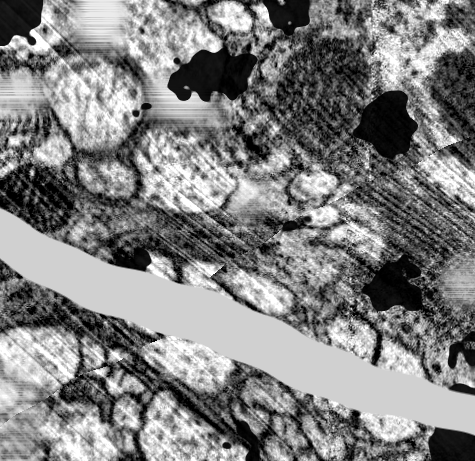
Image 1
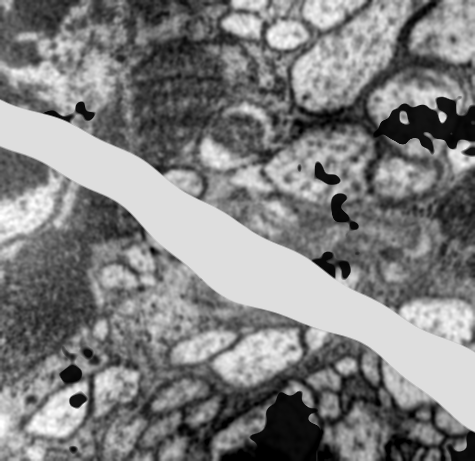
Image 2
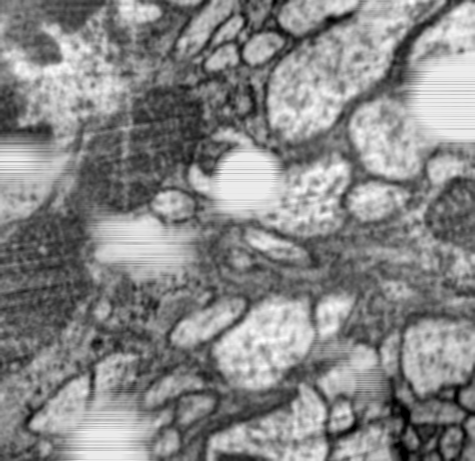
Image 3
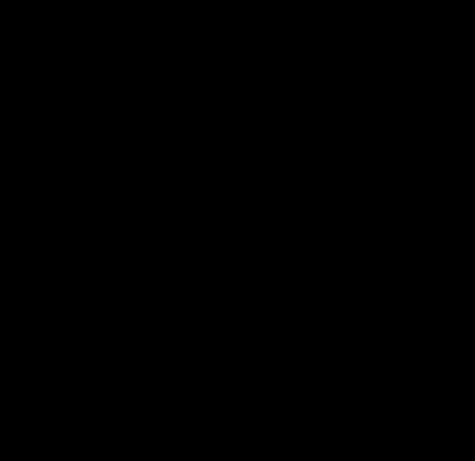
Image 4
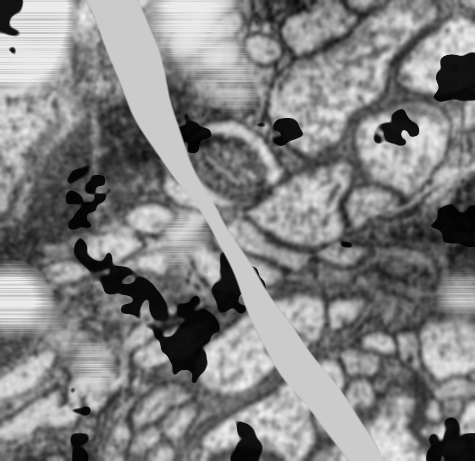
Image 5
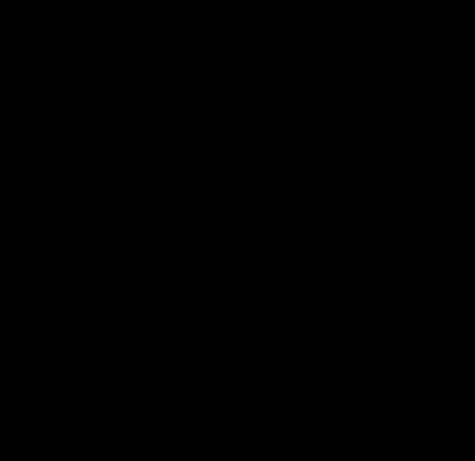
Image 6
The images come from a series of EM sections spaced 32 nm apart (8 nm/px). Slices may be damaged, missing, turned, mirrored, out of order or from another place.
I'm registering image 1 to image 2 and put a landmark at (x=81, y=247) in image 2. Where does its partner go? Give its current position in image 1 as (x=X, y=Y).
(x=396, y=211)

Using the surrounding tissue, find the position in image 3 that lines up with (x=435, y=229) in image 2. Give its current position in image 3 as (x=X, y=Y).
(x=430, y=239)

